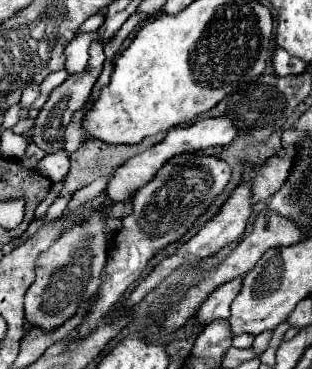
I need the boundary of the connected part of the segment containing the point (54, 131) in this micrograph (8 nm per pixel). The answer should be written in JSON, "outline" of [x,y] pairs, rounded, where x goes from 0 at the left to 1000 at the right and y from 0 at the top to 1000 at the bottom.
{"outline":[[[298,114],[292,130],[285,130],[285,146],[292,146],[292,157],[285,157],[279,184],[272,184],[260,201],[221,206],[196,233],[183,233],[183,238],[157,255],[144,287],[125,298],[125,314],[112,320],[99,379],[106,379],[106,390],[119,390],[119,396],[125,396],[138,412],[151,412],[151,417],[202,407],[202,396],[208,396],[208,352],[215,352],[234,309],[240,309],[247,298],[260,298],[260,293],[285,276],[285,266],[292,266],[292,238],[298,238],[298,228],[311,222],[311,211],[317,211],[317,201],[324,201],[324,184],[330,184],[330,168],[337,168],[330,119],[304,119],[304,114]]]}

